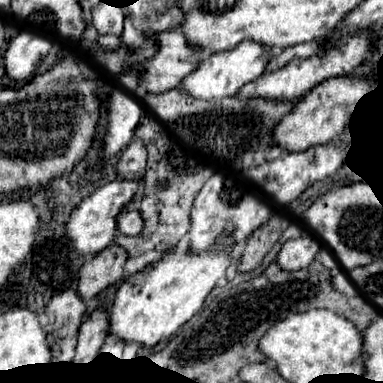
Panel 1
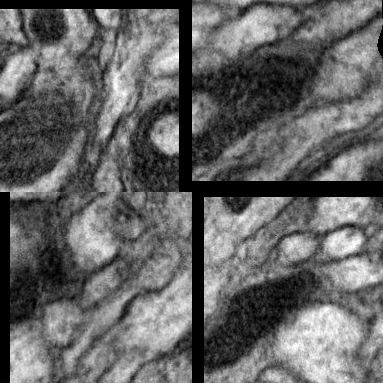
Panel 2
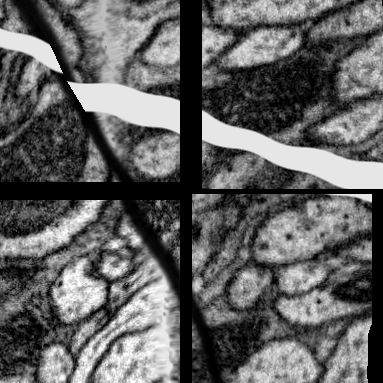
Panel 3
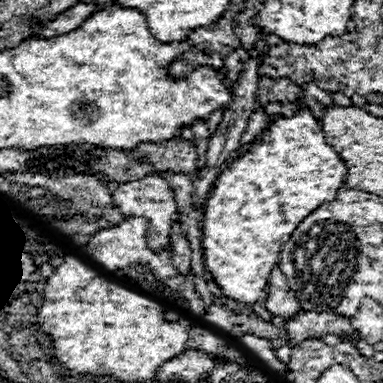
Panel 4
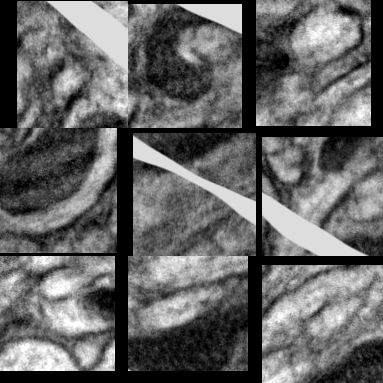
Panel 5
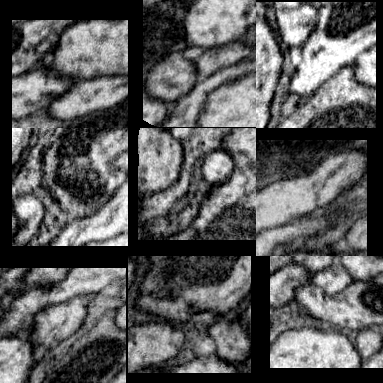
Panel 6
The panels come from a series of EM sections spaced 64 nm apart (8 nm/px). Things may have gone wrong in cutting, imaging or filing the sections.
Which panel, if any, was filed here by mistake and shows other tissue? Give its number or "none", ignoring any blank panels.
4

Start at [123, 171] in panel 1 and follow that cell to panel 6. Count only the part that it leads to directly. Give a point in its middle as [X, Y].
[29, 210]

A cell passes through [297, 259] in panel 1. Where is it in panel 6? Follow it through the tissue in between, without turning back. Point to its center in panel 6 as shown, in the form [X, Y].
[281, 287]

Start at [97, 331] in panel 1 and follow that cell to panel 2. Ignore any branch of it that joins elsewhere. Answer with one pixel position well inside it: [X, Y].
[95, 361]

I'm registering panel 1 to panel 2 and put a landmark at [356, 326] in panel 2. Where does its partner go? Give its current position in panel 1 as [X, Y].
[342, 332]

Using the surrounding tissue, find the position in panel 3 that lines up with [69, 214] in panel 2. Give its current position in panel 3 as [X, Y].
[59, 268]

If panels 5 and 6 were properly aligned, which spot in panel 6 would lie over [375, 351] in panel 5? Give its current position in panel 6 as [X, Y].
[108, 346]

